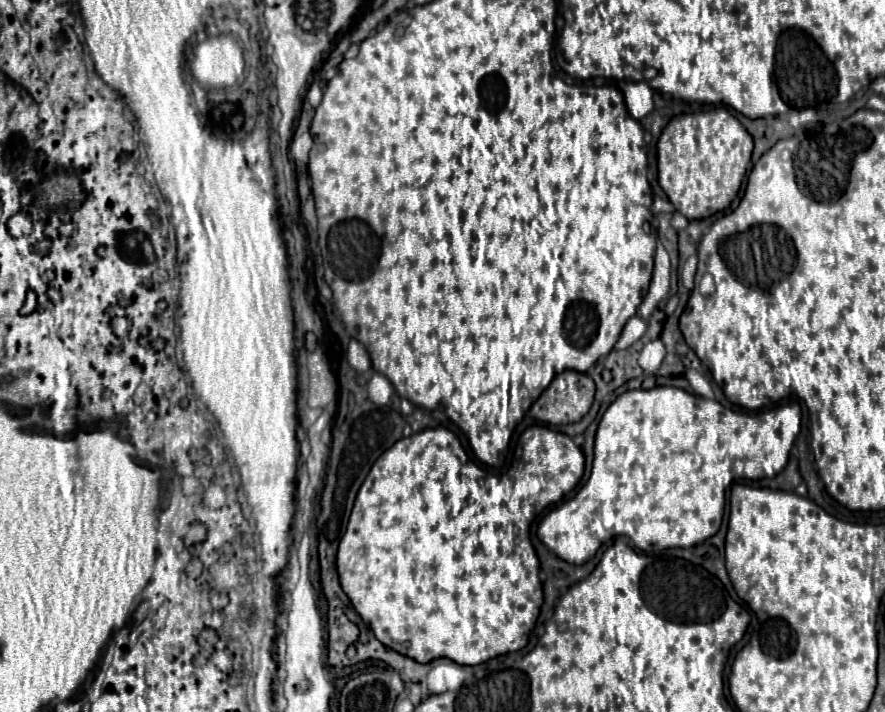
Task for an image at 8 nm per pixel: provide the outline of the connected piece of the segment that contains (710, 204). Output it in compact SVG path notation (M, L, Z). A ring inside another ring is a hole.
M726 108L678 116L658 140L658 182L684 218L702 220L714 216L736 200L752 148L752 136Z

